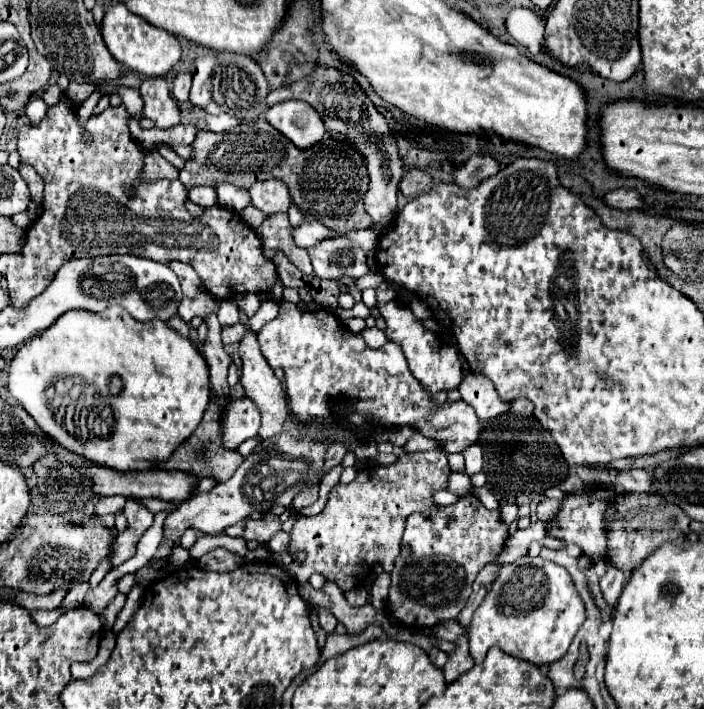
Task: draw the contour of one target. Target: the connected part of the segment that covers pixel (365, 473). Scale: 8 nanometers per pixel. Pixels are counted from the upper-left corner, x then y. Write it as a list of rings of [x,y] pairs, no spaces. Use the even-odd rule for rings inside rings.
[[[432,449],[432,451],[424,451],[424,453],[406,453],[406,455],[398,457],[392,465],[360,469],[352,483],[348,483],[348,485],[338,483],[330,491],[326,507],[318,515],[300,517],[296,521],[296,525],[290,531],[288,551],[290,553],[304,551],[306,561],[300,565],[292,563],[288,567],[288,573],[300,583],[308,581],[312,573],[320,573],[320,575],[324,575],[326,581],[334,581],[336,585],[340,585],[342,591],[350,591],[358,583],[358,579],[362,579],[364,575],[370,573],[370,569],[376,563],[380,563],[385,572],[391,573],[394,561],[400,555],[402,531],[404,531],[406,519],[412,513],[424,513],[432,507],[436,507],[434,491],[448,489],[450,473],[452,471],[450,471],[448,459],[444,453],[440,453],[440,449]]]

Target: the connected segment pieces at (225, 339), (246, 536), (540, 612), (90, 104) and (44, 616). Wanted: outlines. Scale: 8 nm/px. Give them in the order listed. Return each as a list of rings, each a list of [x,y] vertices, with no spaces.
[[[238,323],[238,325],[234,325],[232,329],[224,329],[224,331],[222,331],[222,343],[224,343],[224,345],[240,343],[246,331],[248,331],[248,327],[246,327],[244,323]]]
[[[262,517],[258,521],[254,519],[246,519],[244,521],[244,531],[242,531],[242,539],[248,541],[258,541],[258,543],[268,543],[268,539],[280,531],[280,521],[274,517]]]
[[[538,559],[536,565],[504,565],[492,589],[474,611],[470,655],[474,663],[480,663],[488,649],[498,645],[504,653],[536,667],[550,665],[566,655],[584,617],[584,605],[564,567],[542,559]]]
[[[94,91],[90,97],[84,102],[84,104],[79,108],[77,115],[79,124],[84,126],[90,116],[93,113],[94,107],[97,105],[98,100],[101,98],[101,95],[98,91]]]
[[[54,609],[52,611],[31,611],[30,612],[32,620],[39,626],[39,627],[47,627],[53,624],[56,619],[61,615],[60,609]]]

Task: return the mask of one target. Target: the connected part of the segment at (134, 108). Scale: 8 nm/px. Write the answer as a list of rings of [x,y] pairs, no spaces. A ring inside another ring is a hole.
[[[122,87],[122,89],[118,89],[118,95],[122,97],[122,103],[126,105],[130,117],[134,117],[134,119],[144,119],[144,113],[142,113],[142,111],[144,111],[144,105],[142,105],[144,101],[142,101],[138,89]]]

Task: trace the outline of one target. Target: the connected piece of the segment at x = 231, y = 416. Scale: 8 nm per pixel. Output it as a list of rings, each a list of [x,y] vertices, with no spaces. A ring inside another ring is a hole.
[[[248,397],[236,399],[224,409],[222,417],[222,445],[226,449],[236,449],[250,437],[256,437],[260,429],[260,411],[256,403]]]

